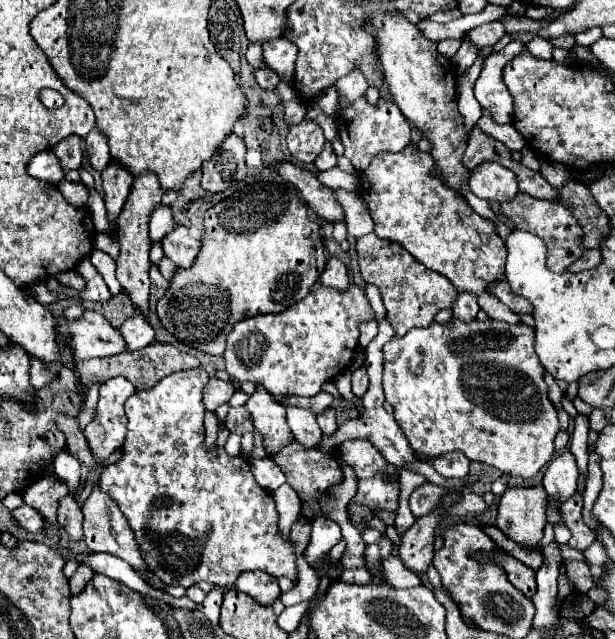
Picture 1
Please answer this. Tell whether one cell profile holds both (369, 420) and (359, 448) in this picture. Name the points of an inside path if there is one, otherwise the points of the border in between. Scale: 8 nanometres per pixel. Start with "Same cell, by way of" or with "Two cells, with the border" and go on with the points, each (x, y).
Two cells, with the border (334, 454), (338, 445), (341, 445), (344, 441), (363, 438), (371, 439), (374, 445), (382, 452), (386, 461), (401, 470)

